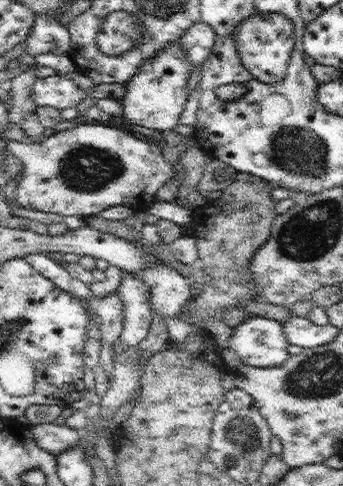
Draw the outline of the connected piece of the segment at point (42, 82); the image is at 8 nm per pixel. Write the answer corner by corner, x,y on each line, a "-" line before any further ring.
61,74
37,77
31,93
37,106
54,106
62,111
76,107
86,96
73,79

